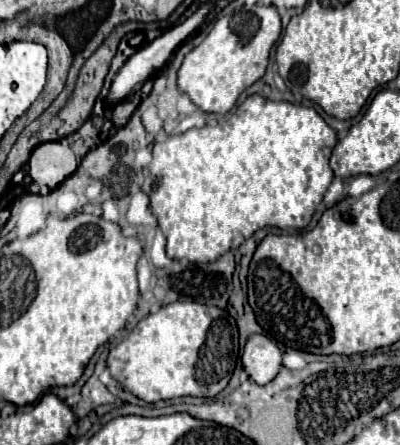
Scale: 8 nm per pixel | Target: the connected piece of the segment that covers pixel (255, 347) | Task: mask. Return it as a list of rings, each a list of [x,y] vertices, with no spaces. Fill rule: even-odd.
[[[253,334],[245,344],[241,362],[249,378],[255,384],[263,386],[271,382],[281,370],[281,356],[281,350],[269,338],[265,338],[263,334]]]

